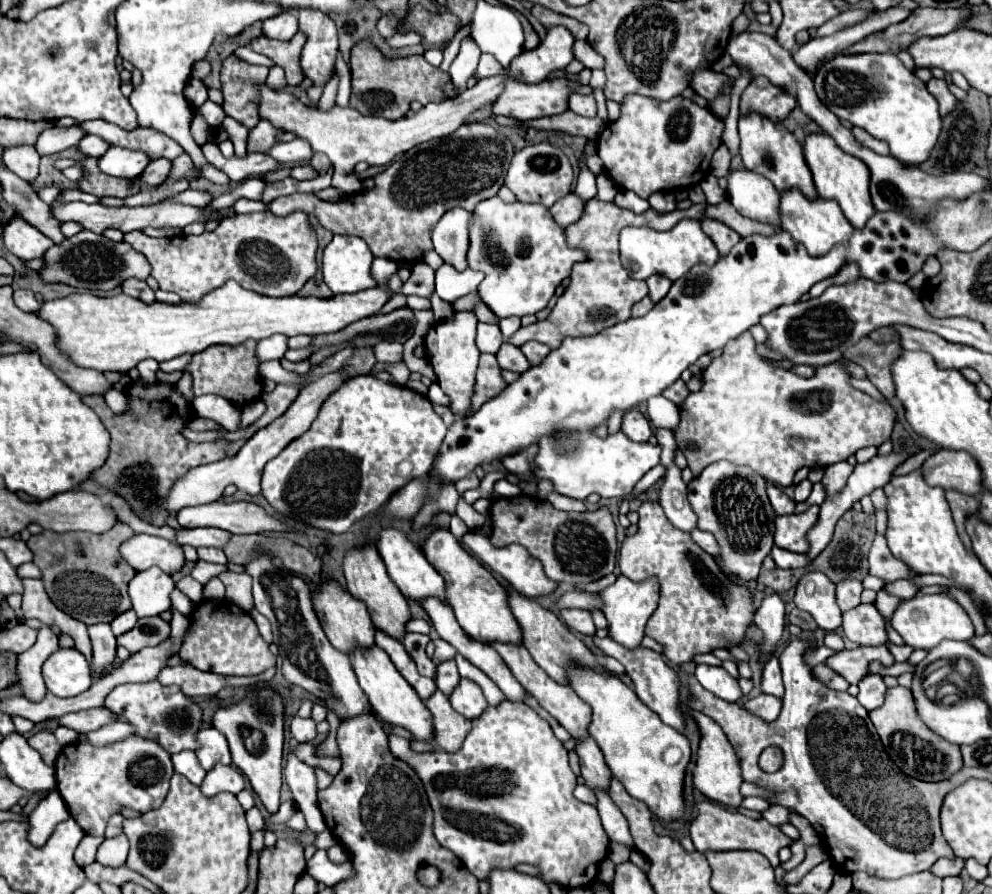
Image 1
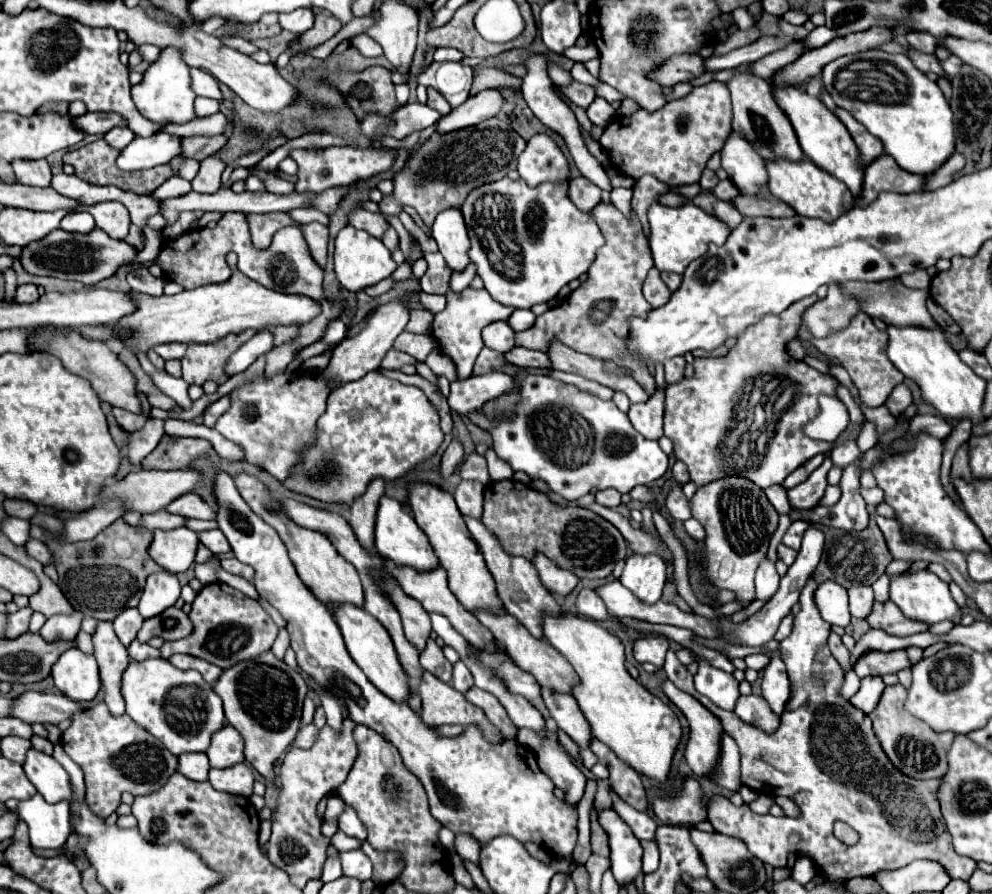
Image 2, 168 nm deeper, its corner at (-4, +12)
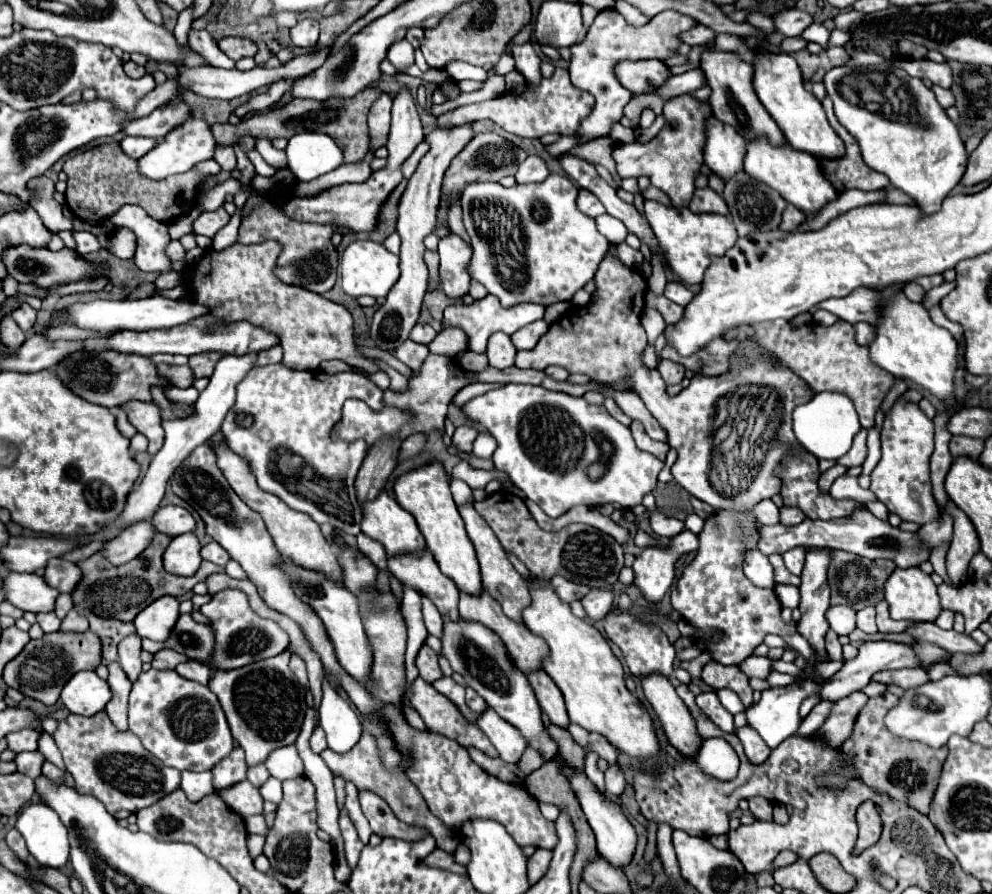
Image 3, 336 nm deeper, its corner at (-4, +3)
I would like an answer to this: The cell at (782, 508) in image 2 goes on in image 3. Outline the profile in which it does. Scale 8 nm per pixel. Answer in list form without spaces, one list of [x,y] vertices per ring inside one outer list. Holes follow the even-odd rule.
[[[771,499],[759,501],[753,511],[757,513],[757,519],[763,525],[777,525],[779,523],[779,509],[777,509],[777,505]]]

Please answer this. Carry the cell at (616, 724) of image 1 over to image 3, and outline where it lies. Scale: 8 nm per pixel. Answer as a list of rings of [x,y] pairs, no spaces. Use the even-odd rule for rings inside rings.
[[[535,581],[529,583],[529,589],[533,601],[529,609],[525,609],[523,621],[529,631],[543,637],[551,649],[543,669],[559,685],[571,721],[591,733],[603,735],[619,753],[637,759],[657,757],[661,745],[653,719],[643,703],[625,687],[623,665],[613,655],[607,639],[591,623],[575,617],[569,605],[553,593],[549,583]]]

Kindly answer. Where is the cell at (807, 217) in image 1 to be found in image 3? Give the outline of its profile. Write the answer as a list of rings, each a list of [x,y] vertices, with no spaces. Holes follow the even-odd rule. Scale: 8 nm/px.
[[[757,139],[757,141],[747,143],[745,171],[747,171],[749,177],[753,177],[753,179],[765,183],[767,187],[775,189],[787,203],[793,203],[807,217],[817,215],[829,201],[837,199],[837,191],[823,177],[819,161],[811,153],[797,151],[789,145],[787,147],[771,147],[765,139]]]

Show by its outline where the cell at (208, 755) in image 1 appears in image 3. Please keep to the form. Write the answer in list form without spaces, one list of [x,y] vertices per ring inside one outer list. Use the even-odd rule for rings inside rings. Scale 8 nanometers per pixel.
[[[235,745],[233,751],[223,757],[213,769],[213,785],[215,789],[225,789],[225,787],[231,787],[239,781],[243,781],[247,777],[247,765],[245,765],[245,751]]]

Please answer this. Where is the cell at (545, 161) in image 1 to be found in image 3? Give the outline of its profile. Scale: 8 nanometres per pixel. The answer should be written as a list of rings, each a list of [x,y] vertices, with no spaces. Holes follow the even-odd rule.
[[[529,155],[521,165],[519,171],[515,173],[517,183],[539,183],[549,175],[549,169],[545,161],[539,155]]]

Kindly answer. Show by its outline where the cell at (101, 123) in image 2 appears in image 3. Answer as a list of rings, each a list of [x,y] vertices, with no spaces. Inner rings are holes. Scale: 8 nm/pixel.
[[[181,103],[179,107],[165,107],[165,109],[155,109],[147,117],[139,117],[135,121],[125,121],[123,133],[125,135],[139,135],[139,137],[153,137],[161,139],[165,137],[175,125],[183,123],[187,115],[191,113],[191,107],[187,103]]]

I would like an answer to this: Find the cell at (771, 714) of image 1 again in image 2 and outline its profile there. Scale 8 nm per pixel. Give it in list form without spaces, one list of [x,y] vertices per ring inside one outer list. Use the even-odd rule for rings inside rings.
[[[741,696],[735,714],[747,724],[763,728],[767,734],[773,734],[779,726],[779,720],[773,716],[769,704],[761,696]]]

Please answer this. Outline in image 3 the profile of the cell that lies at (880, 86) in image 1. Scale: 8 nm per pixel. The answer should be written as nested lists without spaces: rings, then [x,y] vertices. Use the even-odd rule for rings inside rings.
[[[833,67],[825,73],[823,83],[833,101],[839,123],[857,139],[865,163],[871,169],[885,173],[891,185],[913,197],[925,213],[935,213],[949,191],[961,181],[967,165],[967,153],[959,137],[959,129],[937,103],[935,93],[925,87],[921,79],[909,77],[903,69],[895,67]]]

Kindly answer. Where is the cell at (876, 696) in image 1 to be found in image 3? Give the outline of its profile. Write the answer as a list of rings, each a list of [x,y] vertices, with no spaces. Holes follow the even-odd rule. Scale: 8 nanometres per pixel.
[[[863,691],[843,697],[841,701],[835,703],[831,715],[827,717],[827,721],[823,723],[823,727],[817,733],[823,735],[825,739],[829,739],[829,745],[835,745],[835,743],[841,745],[845,739],[851,737],[857,715],[865,707],[867,701],[869,701],[869,697]]]

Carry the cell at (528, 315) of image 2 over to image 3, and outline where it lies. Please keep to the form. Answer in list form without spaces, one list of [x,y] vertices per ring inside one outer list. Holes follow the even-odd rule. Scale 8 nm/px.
[[[533,321],[533,323],[529,323],[529,325],[525,325],[525,327],[521,327],[519,331],[515,331],[513,335],[511,335],[511,339],[513,339],[513,345],[517,347],[517,349],[533,349],[535,345],[537,345],[537,341],[539,341],[539,337],[545,333],[545,329],[547,329],[549,325],[545,323],[545,321]]]

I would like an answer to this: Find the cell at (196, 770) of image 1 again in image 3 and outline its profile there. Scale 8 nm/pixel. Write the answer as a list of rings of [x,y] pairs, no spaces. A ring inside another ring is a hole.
[[[185,771],[181,773],[181,789],[185,791],[189,801],[199,801],[201,797],[215,793],[215,787],[211,783],[211,771],[201,771],[201,773],[193,773],[193,771]]]

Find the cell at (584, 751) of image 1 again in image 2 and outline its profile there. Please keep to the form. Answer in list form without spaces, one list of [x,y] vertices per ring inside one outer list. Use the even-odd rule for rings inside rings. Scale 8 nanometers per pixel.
[[[543,688],[543,700],[557,726],[565,730],[579,744],[579,748],[589,748],[593,736],[589,722],[585,722],[585,716],[577,706],[577,700],[571,694],[559,694],[551,688]]]

